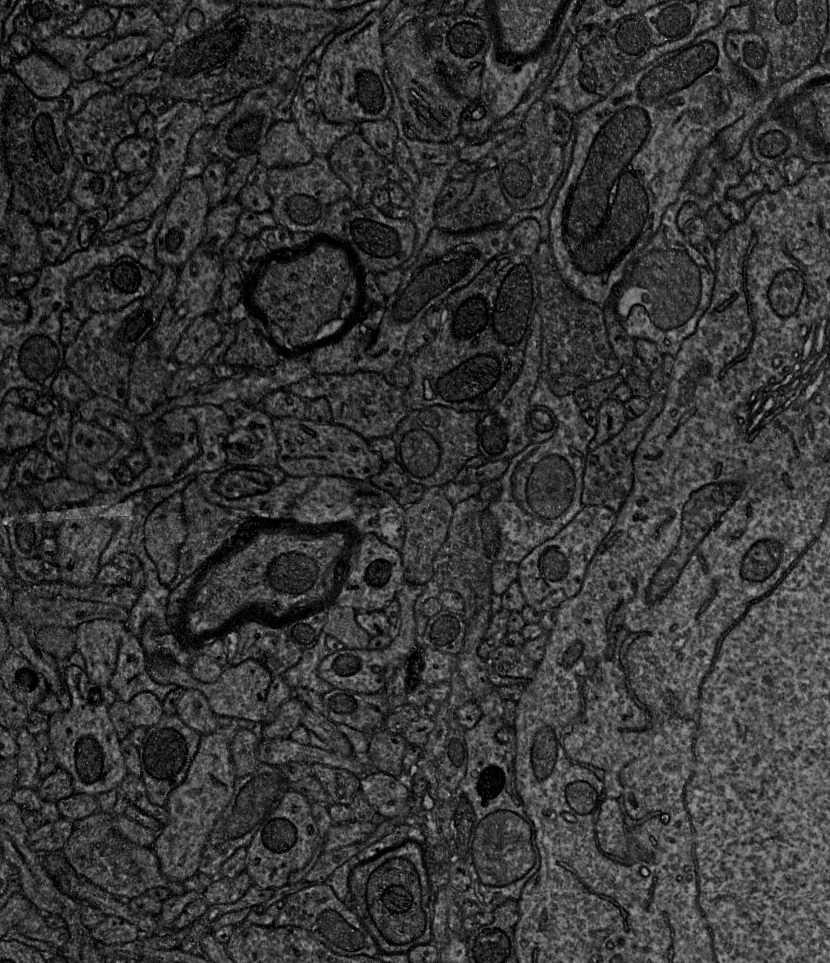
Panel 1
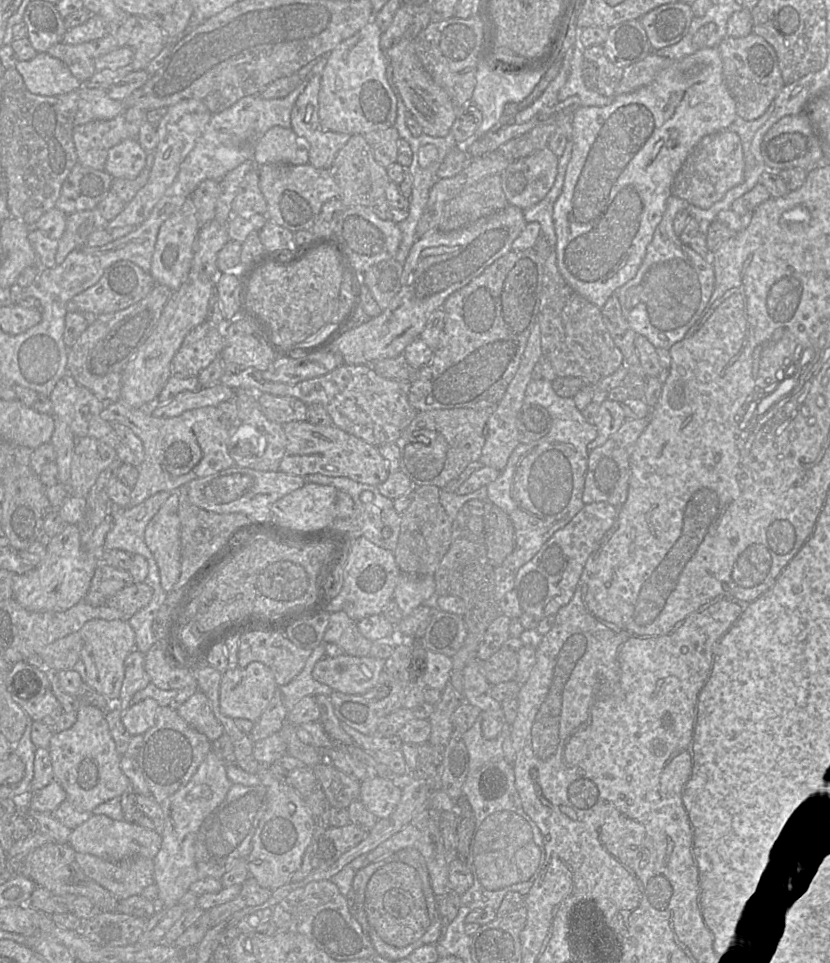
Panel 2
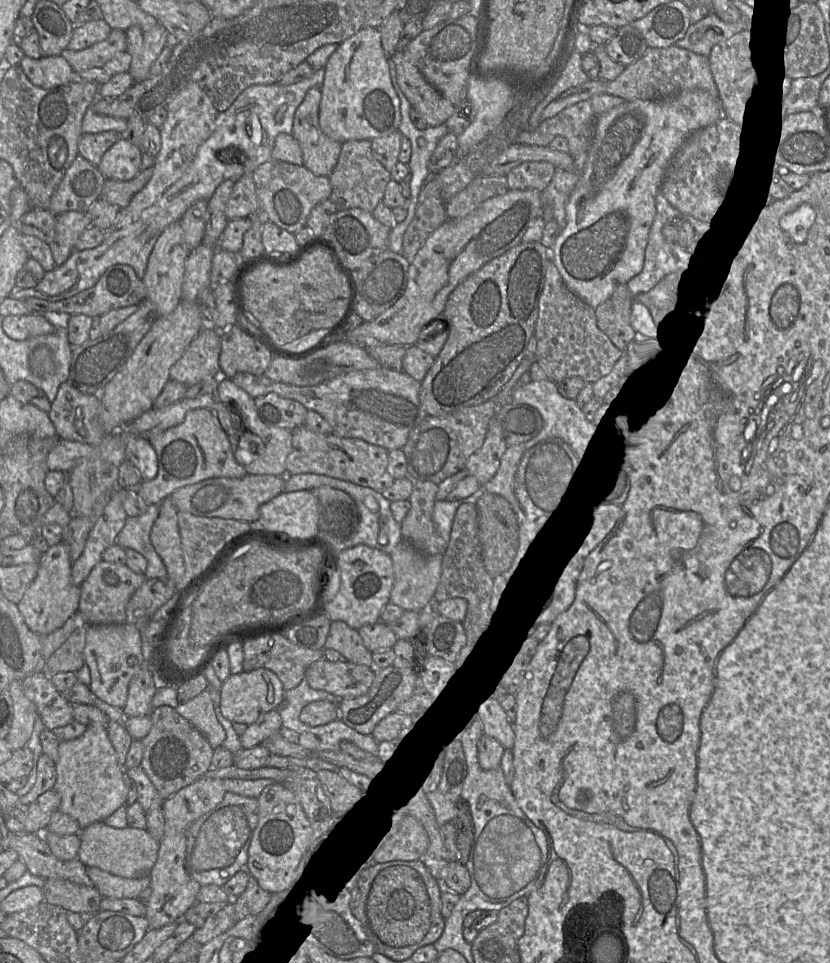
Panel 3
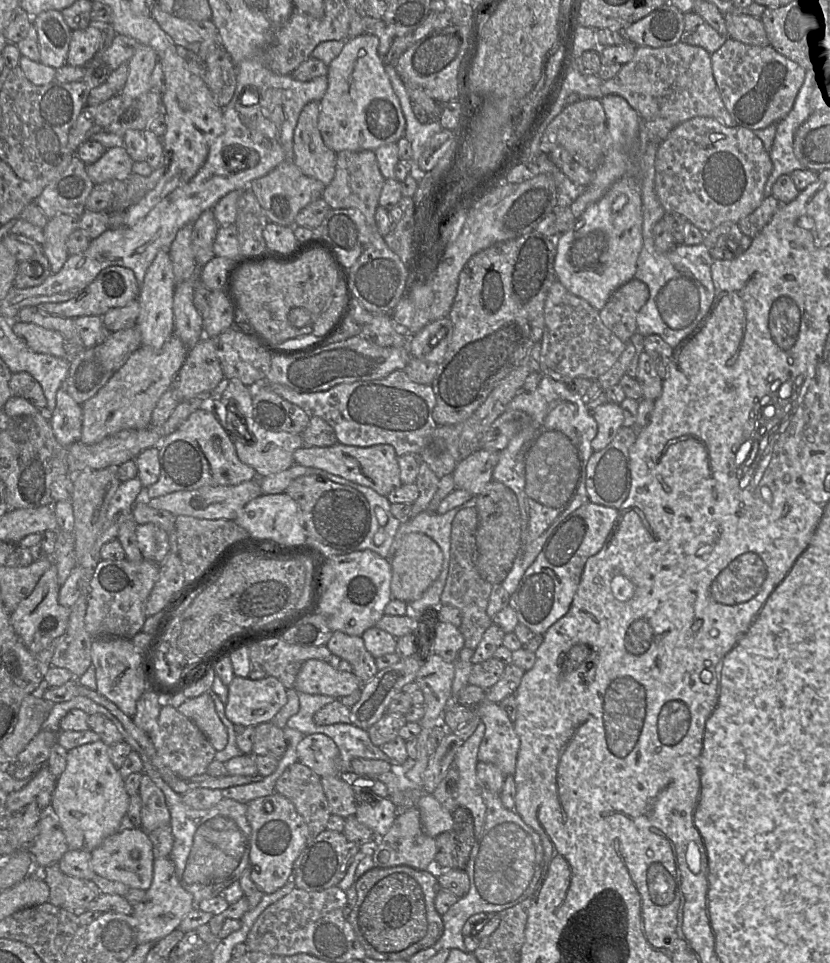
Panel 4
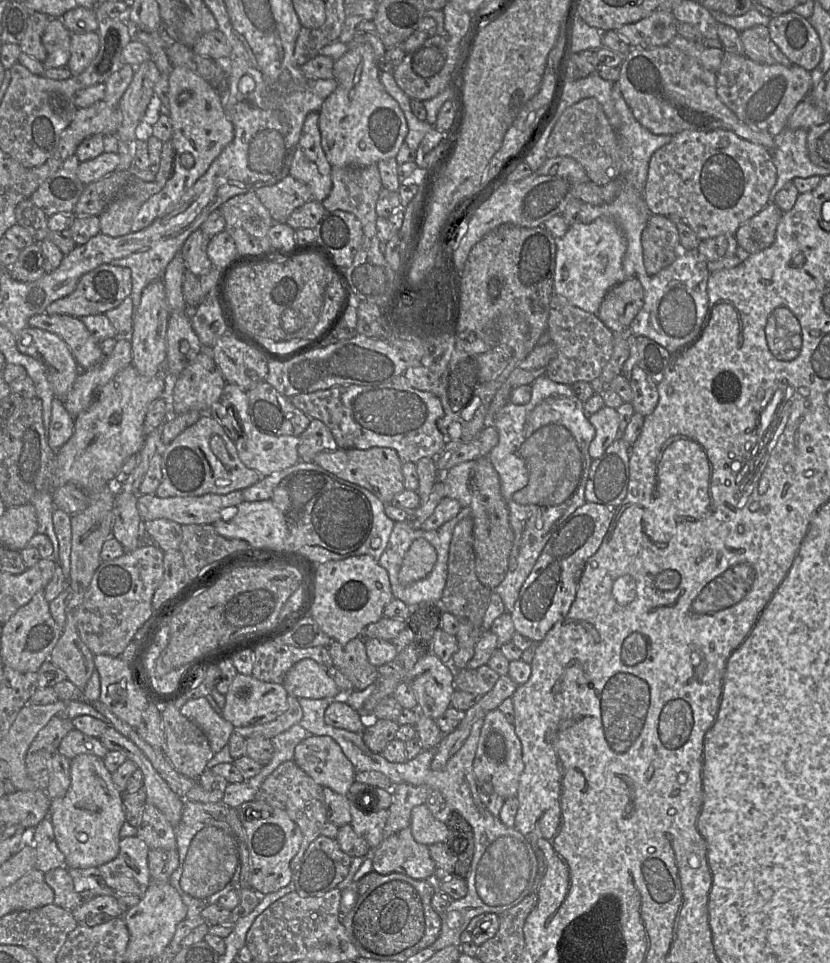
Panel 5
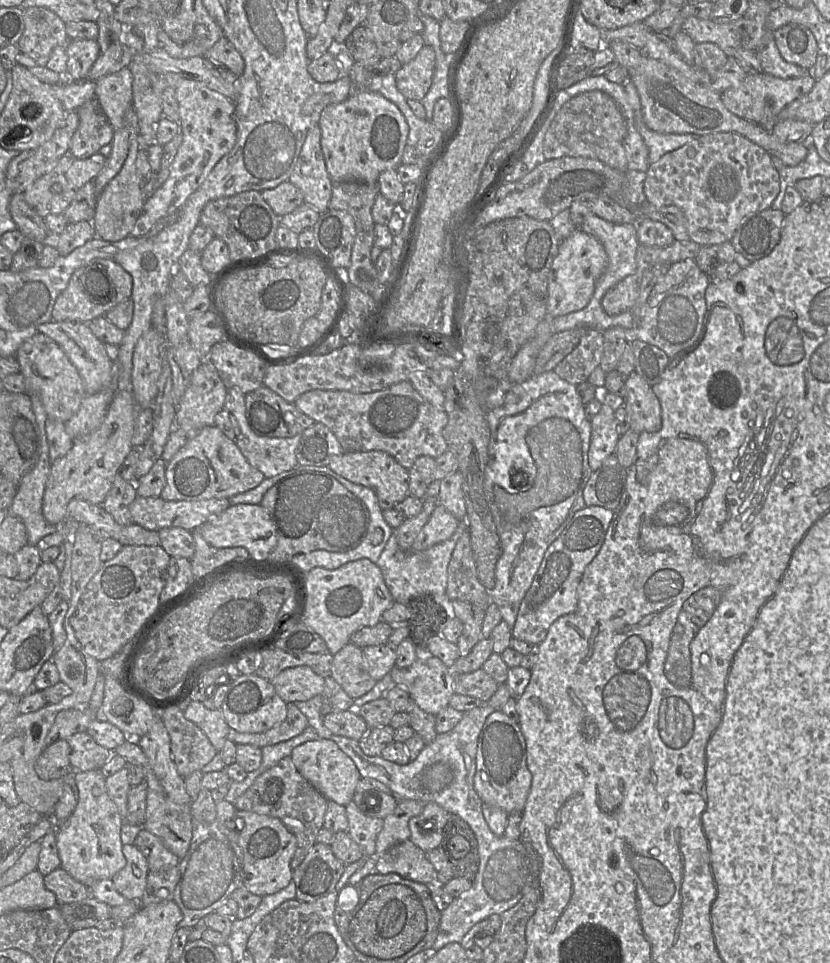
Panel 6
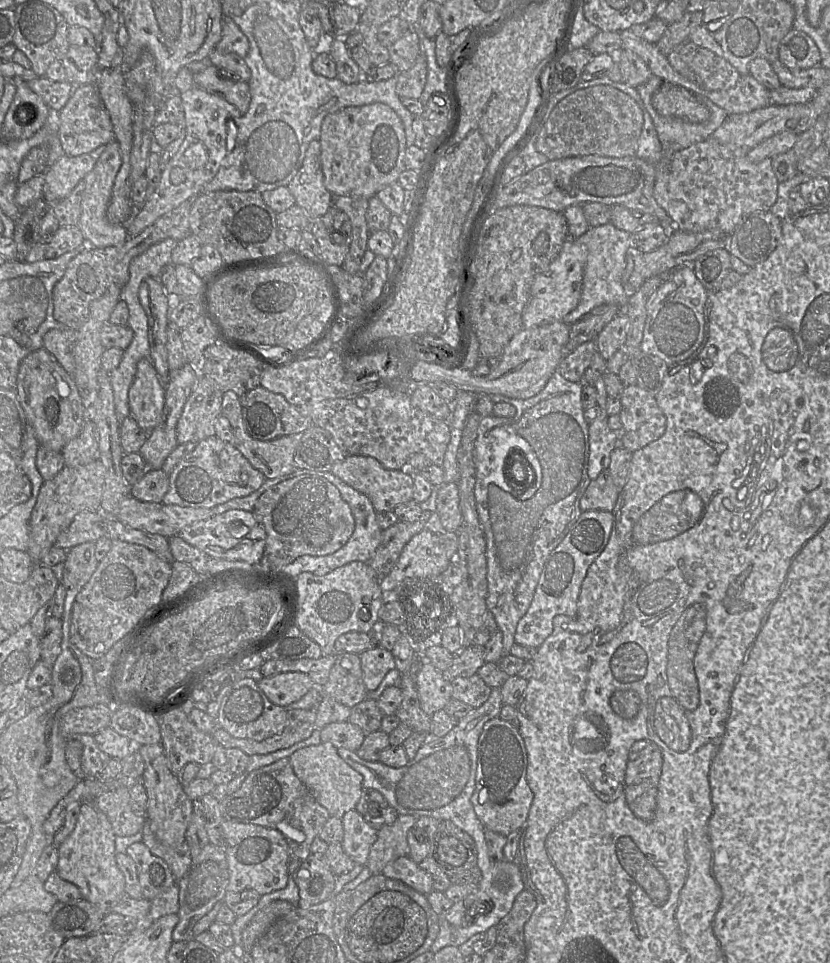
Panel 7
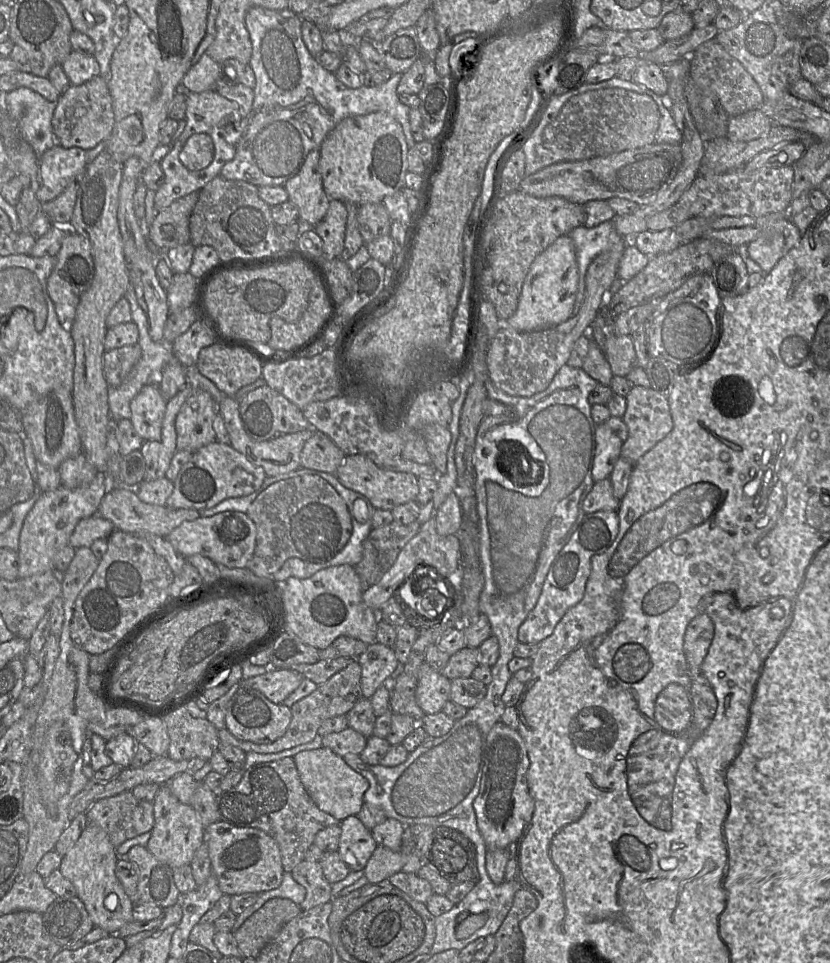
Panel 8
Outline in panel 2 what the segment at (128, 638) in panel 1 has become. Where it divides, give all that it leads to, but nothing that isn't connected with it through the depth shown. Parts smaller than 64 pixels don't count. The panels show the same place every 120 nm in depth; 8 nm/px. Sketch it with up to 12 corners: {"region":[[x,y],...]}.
{"region":[[134,649],[125,659],[120,696],[109,710],[125,711],[150,677],[145,654]]}

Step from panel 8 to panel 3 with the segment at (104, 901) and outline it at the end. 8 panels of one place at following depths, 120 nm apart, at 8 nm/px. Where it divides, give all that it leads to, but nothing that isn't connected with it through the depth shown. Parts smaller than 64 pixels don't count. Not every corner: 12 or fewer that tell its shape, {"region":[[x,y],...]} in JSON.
{"region":[[104,726],[60,742],[53,789],[81,829],[126,805]]}

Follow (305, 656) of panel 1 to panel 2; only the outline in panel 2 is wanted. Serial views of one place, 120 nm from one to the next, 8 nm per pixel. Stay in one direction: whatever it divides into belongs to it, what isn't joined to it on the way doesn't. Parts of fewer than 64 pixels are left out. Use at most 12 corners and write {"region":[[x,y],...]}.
{"region":[[323,640],[302,671],[278,687],[288,711],[305,696],[330,696],[334,690],[312,676],[326,657]]}

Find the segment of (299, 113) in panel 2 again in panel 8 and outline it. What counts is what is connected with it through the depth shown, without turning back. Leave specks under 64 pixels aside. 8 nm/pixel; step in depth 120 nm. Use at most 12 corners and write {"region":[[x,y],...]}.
{"region":[[314,149],[284,185],[304,227],[315,227],[331,200]]}

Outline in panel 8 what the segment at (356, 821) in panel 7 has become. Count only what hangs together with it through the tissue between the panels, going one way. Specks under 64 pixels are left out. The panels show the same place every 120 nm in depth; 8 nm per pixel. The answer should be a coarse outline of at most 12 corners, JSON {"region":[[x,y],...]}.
{"region":[[356,815],[340,822],[338,853],[351,871],[364,870],[378,846]]}

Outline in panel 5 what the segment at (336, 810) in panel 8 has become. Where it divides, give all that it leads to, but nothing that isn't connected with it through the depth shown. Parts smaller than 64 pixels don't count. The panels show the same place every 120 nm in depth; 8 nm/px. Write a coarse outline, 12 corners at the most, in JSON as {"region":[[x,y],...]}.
{"region":[[329,736],[297,744],[293,761],[347,795],[356,771]]}

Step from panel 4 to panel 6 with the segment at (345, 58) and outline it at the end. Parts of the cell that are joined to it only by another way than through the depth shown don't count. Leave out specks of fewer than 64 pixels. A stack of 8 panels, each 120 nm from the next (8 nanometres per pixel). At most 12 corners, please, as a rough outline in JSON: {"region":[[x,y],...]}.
{"region":[[368,89],[320,116],[333,183],[376,184],[397,169],[409,134],[400,109]]}

